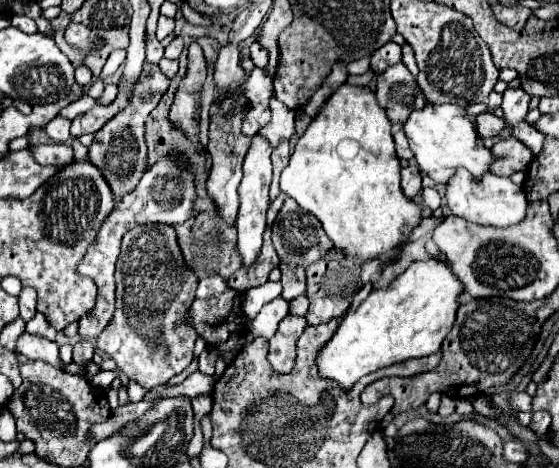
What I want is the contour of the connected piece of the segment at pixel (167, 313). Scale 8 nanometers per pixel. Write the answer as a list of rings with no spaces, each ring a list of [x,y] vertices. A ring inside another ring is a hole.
[[[140,224],[128,230],[122,238],[122,252],[116,262],[116,310],[112,322],[98,334],[96,346],[108,354],[122,374],[138,382],[144,388],[156,388],[166,384],[172,376],[180,374],[192,362],[196,332],[190,326],[182,326],[180,320],[188,314],[188,306],[194,300],[198,278],[190,266],[186,266],[184,256],[180,256],[180,246],[176,230],[166,224]]]

